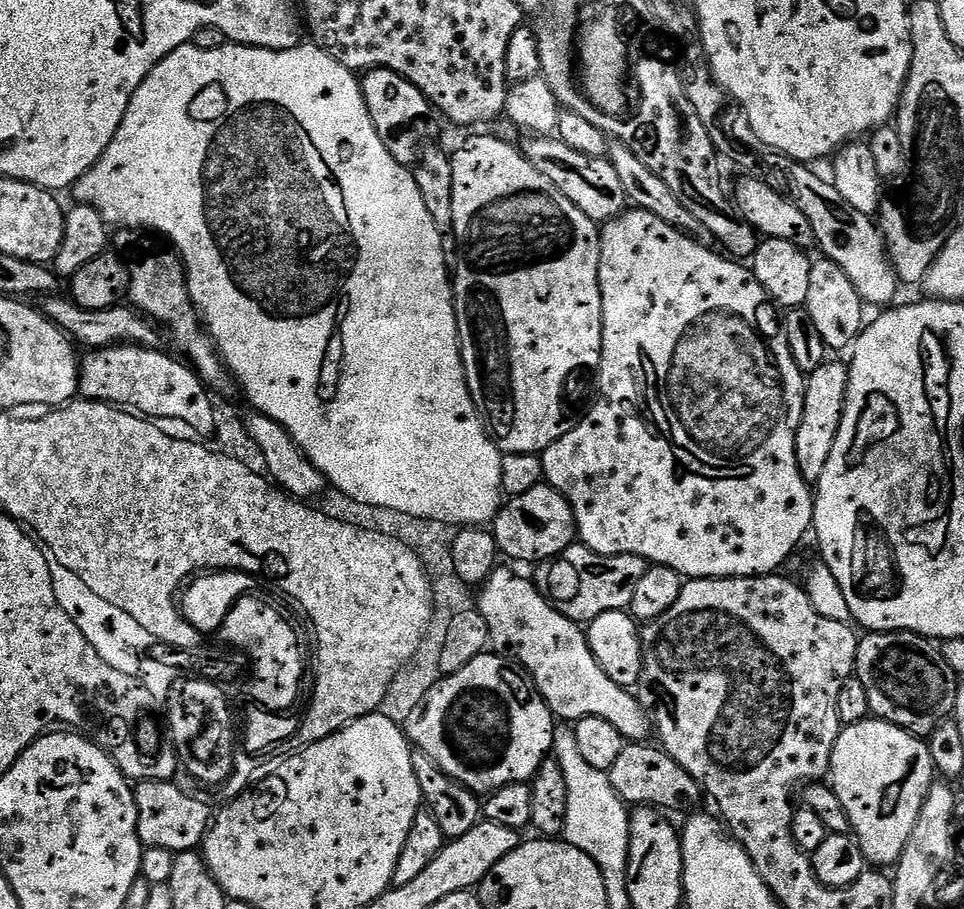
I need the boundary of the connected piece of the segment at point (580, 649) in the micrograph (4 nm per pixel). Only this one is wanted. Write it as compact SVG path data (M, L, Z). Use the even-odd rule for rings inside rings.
M500 566L479 592L478 611L486 618L491 647L500 654L513 652L520 659L519 667L536 685L553 717L560 719L561 716L564 722L591 716L602 718L602 722L610 722L628 742L644 742L653 735L652 724L635 695L618 686L618 682L610 682L610 674L598 666L585 629L552 607L529 577L527 580Z

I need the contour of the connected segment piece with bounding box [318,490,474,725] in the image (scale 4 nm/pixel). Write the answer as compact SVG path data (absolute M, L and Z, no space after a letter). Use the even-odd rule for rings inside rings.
M335 490L325 491L318 504L318 511L326 514L328 520L346 522L346 526L358 526L358 530L374 530L378 534L386 534L386 538L394 538L402 542L422 562L424 573L428 575L428 585L432 591L432 617L424 640L418 646L416 657L411 667L394 678L388 691L388 697L380 703L378 711L390 722L403 725L423 704L426 694L441 680L440 662L442 646L446 642L446 633L450 622L462 614L462 610L474 607L474 594L470 586L456 576L454 570L454 554L452 553L453 529L442 522L434 522L426 518L414 518L410 514L398 514L398 510L386 510L386 506L366 506L366 502L354 502L346 494ZM321 503L321 504L320 504ZM472 592L472 594L471 594Z

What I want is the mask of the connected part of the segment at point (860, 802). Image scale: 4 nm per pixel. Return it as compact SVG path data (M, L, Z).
M875 718L841 727L840 737L834 742L832 751L830 787L846 810L852 827L851 835L860 844L862 854L869 865L892 866L899 861L906 842L910 842L910 834L914 834L914 826L928 797L928 789L933 783L934 767L930 750L921 737L912 736L890 722Z

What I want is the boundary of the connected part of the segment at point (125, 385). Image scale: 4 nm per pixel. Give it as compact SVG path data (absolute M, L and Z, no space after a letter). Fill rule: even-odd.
M136 344L85 351L79 361L79 395L85 400L123 406L153 422L177 420L193 432L189 432L193 437L211 437L216 431L214 410L217 405L208 397L211 396L209 389L191 367L172 356L167 356L160 348L139 348Z

